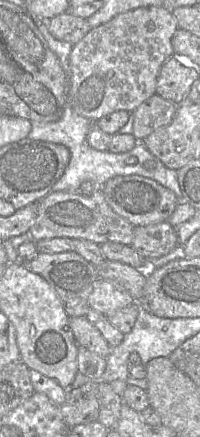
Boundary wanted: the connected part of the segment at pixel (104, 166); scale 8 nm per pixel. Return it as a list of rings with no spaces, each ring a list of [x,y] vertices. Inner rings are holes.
[[[68,104],[65,106],[63,114],[59,120],[49,123],[31,122],[31,124],[32,129],[27,136],[29,140],[40,140],[61,144],[66,146],[71,154],[69,163],[63,175],[53,185],[52,191],[76,192],[81,184],[86,181],[104,184],[107,180],[117,176],[140,175],[157,181],[162,186],[170,189],[180,202],[183,201],[182,191],[178,183],[177,170],[167,168],[147,149],[143,142],[138,142],[132,150],[125,153],[98,151],[92,148],[87,141],[87,135],[94,124],[93,121],[77,114]],[[130,156],[135,156],[137,158],[136,164],[126,164],[125,161]],[[149,160],[155,161],[154,169],[145,168],[145,162]]]

